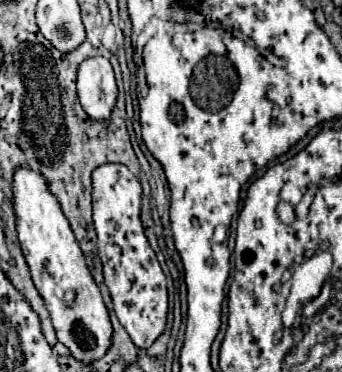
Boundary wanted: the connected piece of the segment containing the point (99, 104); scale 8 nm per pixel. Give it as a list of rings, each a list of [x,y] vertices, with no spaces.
[[[88,57],[78,65],[78,99],[94,121],[108,121],[116,107],[118,87],[114,69],[106,57]]]

